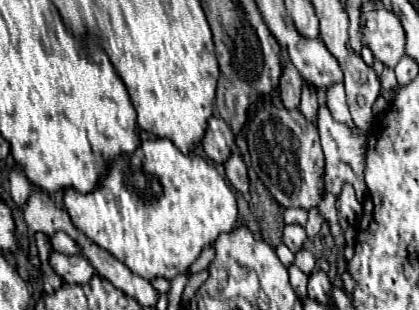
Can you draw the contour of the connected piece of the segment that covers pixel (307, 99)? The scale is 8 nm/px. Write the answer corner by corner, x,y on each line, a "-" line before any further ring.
303,85
303,95
301,95
299,111
301,111
313,125
317,125
317,109
319,109
319,103
317,103
317,95
315,95
315,87

